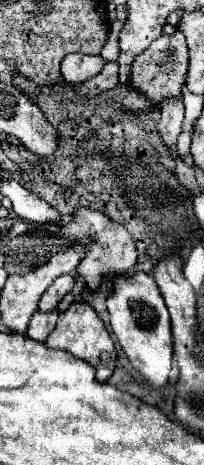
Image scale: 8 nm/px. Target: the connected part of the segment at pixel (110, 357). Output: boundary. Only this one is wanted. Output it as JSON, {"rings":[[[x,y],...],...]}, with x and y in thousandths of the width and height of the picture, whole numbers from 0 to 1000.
{"rings":[[[358,649],[309,675],[289,675],[279,701],[270,710],[240,718],[230,735],[240,748],[279,748],[279,753],[319,753],[338,761],[358,761],[368,770],[397,770],[436,783],[456,783],[475,791],[475,817],[485,822],[525,822],[525,813],[554,804],[564,796],[564,778],[574,778],[574,757],[554,744],[554,731],[534,723],[534,714],[515,710],[495,684],[466,675],[466,667],[436,654],[387,654]]]}

